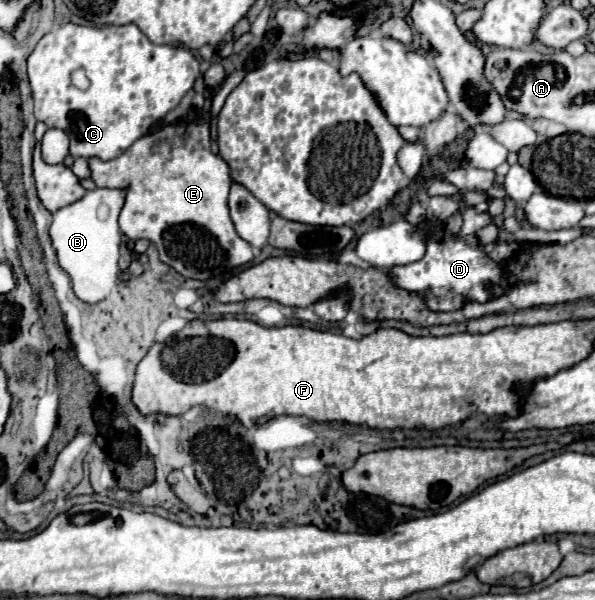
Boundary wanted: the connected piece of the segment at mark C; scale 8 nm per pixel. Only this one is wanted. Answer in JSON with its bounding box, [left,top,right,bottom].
[28,24,200,158]

